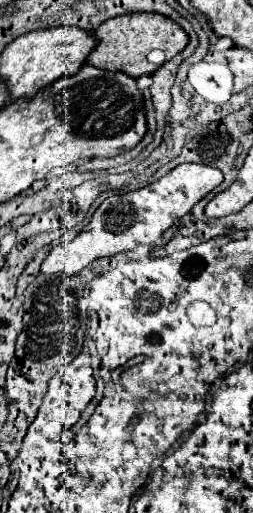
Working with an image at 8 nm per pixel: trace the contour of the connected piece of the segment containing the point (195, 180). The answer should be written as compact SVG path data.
M180 164L154 184L120 196L108 196L94 212L92 222L72 240L56 246L42 262L42 274L68 274L74 276L88 264L104 256L136 250L142 244L154 244L162 234L176 224L178 218L188 214L208 192L222 184L222 172L206 164Z

